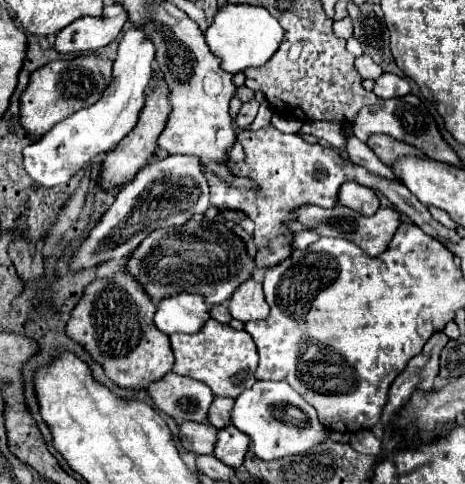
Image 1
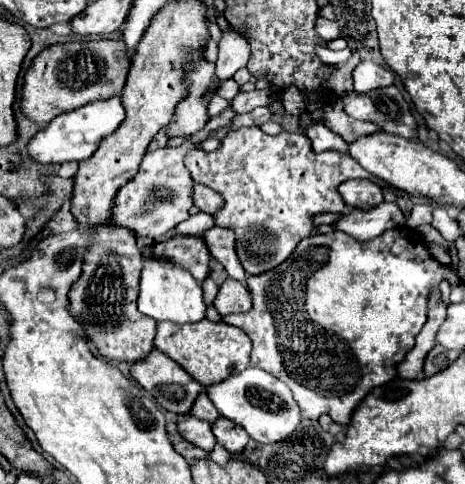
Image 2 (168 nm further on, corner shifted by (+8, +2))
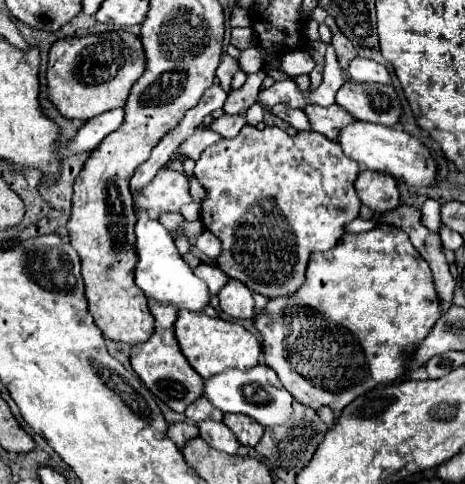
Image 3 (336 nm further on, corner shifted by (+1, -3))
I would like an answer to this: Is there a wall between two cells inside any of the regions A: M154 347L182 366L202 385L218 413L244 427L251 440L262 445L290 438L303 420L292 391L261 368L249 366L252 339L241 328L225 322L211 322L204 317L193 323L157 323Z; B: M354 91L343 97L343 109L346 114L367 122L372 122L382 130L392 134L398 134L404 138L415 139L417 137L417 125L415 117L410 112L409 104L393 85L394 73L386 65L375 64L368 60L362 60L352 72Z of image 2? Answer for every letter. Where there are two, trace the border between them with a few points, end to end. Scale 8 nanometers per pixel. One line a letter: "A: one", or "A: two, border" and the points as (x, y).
A: two, border (248, 366), (238, 373), (228, 375), (220, 381), (211, 383), (204, 390)
B: two, border (392, 85), (369, 89), (366, 92), (354, 91)

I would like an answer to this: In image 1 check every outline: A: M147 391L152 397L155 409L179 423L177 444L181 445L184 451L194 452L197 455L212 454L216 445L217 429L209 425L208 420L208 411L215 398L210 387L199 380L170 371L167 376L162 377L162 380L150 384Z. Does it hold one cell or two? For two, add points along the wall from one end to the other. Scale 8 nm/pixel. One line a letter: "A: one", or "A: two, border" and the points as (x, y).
A: two, border (179, 423), (184, 420), (191, 420), (208, 424)

